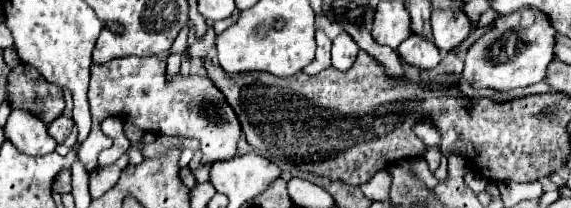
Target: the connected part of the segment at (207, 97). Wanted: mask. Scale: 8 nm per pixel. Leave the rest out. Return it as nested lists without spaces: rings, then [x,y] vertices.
[[[158,56],[116,58],[102,66],[92,66],[88,102],[92,112],[92,130],[80,146],[80,158],[84,160],[88,172],[96,168],[98,152],[106,148],[100,122],[108,116],[116,116],[122,122],[130,122],[156,136],[198,138],[202,144],[204,164],[232,158],[242,132],[234,110],[210,78],[178,74],[172,82],[166,82],[166,60]]]

